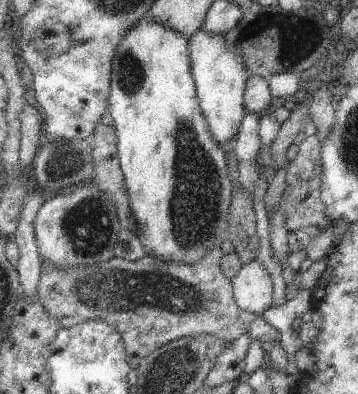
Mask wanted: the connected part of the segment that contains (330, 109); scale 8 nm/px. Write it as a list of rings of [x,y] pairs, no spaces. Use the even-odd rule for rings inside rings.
[[[321,83],[321,87],[317,87],[317,91],[311,99],[313,122],[321,141],[329,139],[336,126],[336,107],[328,93],[328,85],[329,83]]]

